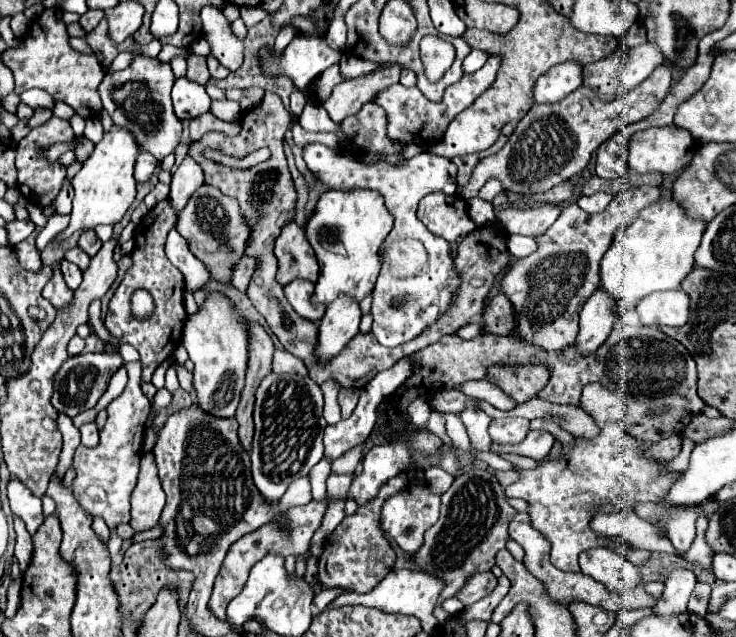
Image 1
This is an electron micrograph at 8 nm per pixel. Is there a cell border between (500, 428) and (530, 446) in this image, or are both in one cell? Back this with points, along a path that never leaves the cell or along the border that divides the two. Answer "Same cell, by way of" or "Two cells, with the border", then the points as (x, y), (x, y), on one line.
Two cells, with the border (492, 442), (498, 444), (522, 443), (525, 440), (525, 437), (528, 435), (528, 432), (530, 431)

